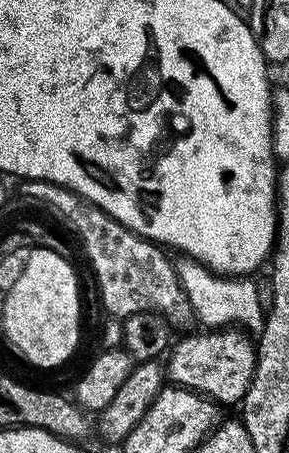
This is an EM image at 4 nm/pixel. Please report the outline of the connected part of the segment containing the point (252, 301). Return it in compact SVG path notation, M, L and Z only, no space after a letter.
M186 257L180 258L178 260L180 263L176 265L175 271L177 274L179 274L179 283L181 286L183 286L183 291L185 294L187 294L187 303L189 306L191 306L191 311L193 314L196 315L197 318L200 319L201 322L204 323L204 328L207 329L231 329L234 328L236 325L243 325L239 323L248 323L249 326L255 327L254 329L262 328L263 321L265 318L265 303L263 300L263 303L261 300L259 300L259 291L257 288L255 288L254 278L251 277L224 277L221 275L214 274L207 270L207 268L201 266L196 259L188 259Z

